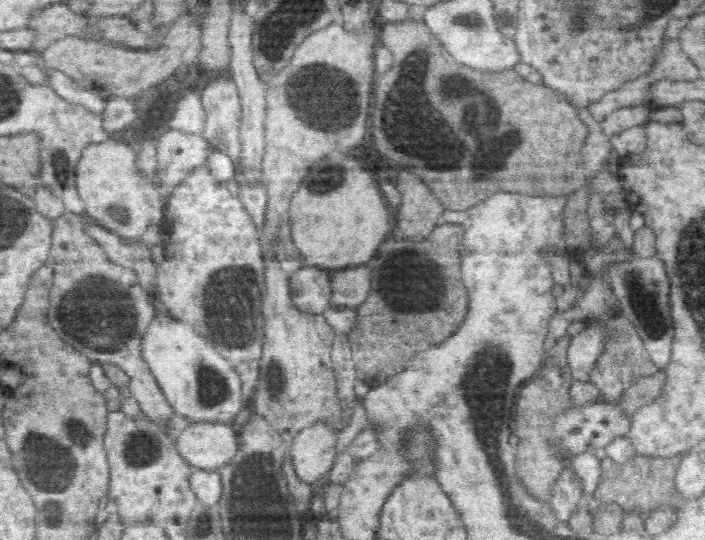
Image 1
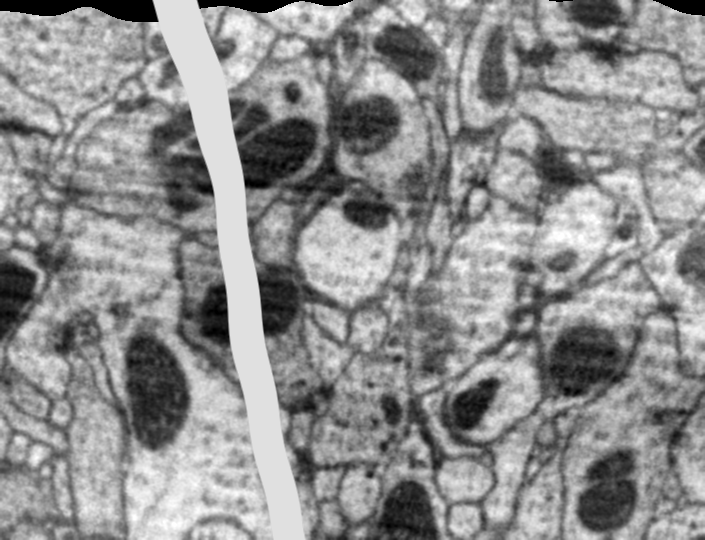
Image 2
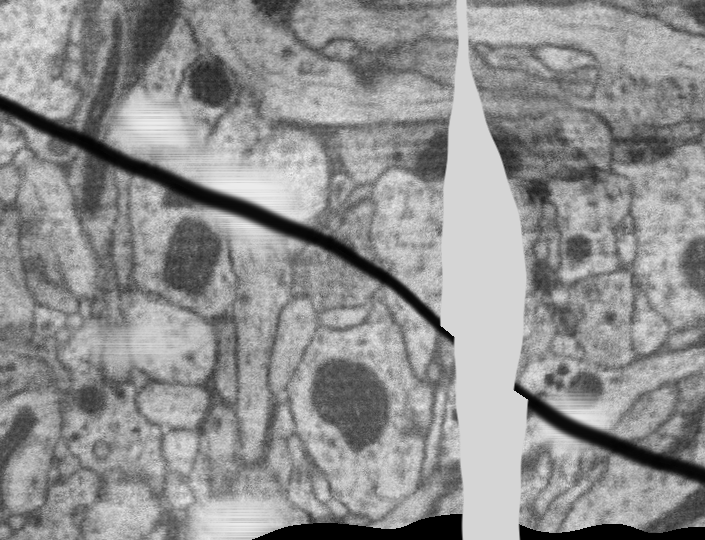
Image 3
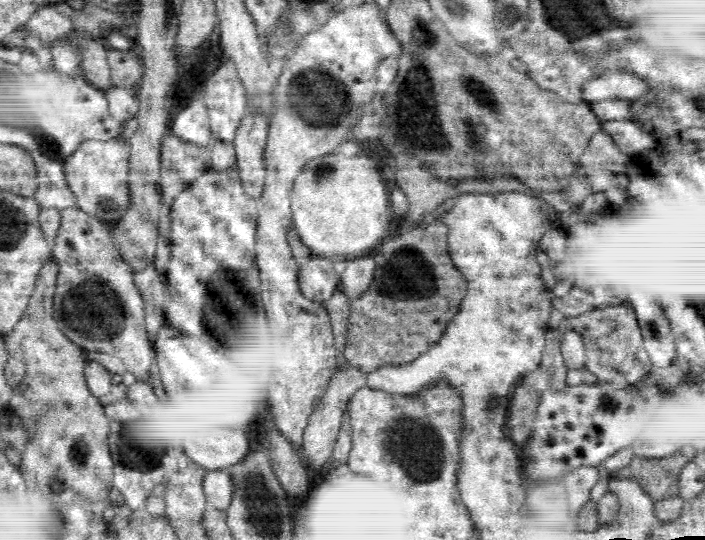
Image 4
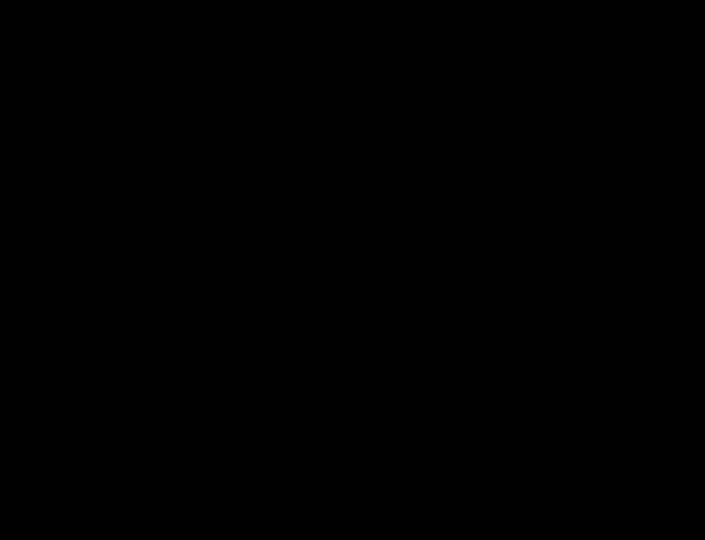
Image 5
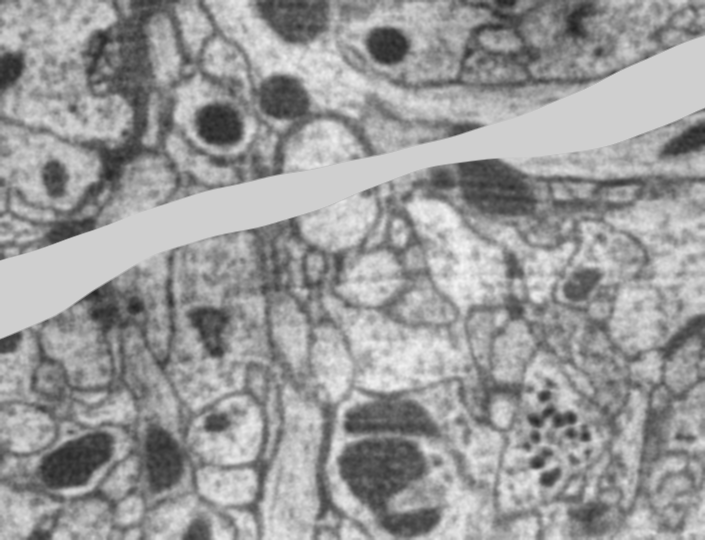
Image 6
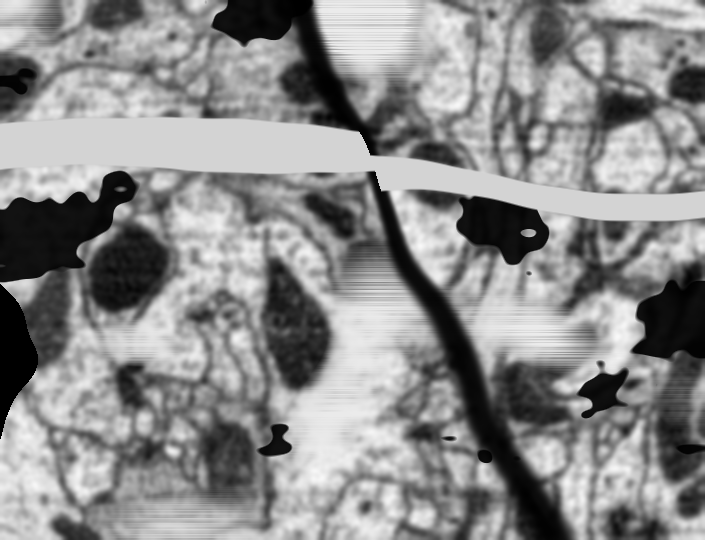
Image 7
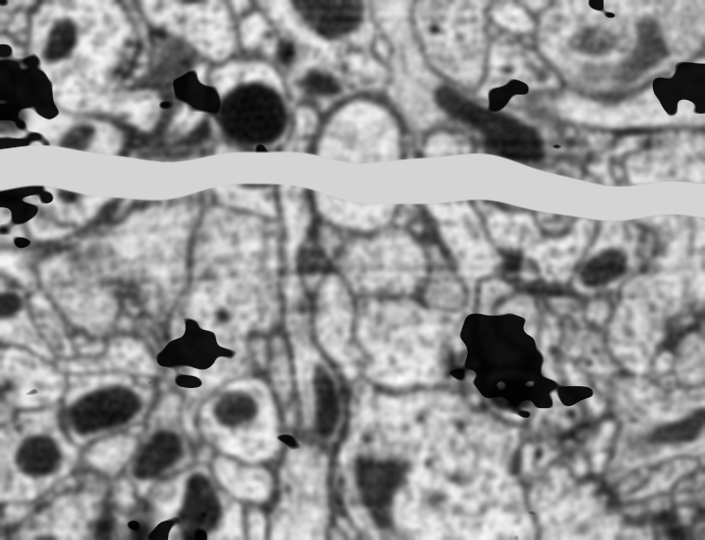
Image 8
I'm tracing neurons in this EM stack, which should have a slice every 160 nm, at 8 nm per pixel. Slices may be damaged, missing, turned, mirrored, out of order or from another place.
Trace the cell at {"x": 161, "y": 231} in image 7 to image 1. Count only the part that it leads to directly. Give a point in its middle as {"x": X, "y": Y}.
{"x": 641, "y": 285}

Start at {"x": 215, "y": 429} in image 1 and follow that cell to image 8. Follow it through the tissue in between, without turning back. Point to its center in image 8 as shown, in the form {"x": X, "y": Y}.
{"x": 257, "y": 485}

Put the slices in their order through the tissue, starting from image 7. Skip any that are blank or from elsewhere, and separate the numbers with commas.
7, 2, 1, 4, 3, 6, 8

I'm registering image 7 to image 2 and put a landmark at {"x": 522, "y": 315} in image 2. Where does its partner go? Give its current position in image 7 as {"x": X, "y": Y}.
{"x": 595, "y": 272}

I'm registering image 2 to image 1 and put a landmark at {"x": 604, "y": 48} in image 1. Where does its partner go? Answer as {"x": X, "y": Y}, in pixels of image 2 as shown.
{"x": 64, "y": 60}

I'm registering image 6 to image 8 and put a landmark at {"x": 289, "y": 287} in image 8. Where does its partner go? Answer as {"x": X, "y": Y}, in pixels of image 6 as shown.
{"x": 277, "y": 302}

